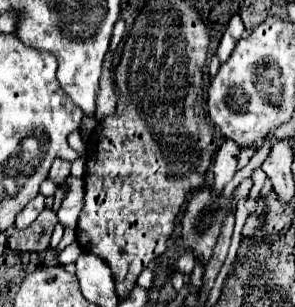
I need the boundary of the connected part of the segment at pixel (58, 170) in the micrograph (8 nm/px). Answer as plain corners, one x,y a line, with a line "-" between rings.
56,160
54,164
52,164
52,168
50,168
50,180
52,182
56,182
56,184
60,184
66,176
70,174
70,162
66,162
66,160

